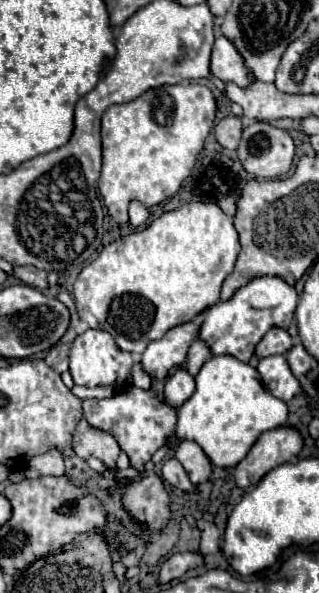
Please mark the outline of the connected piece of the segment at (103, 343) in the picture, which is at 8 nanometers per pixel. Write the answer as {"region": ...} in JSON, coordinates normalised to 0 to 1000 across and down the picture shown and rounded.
{"region":[[[273,556],[266,563],[241,567],[229,573],[223,594],[216,594],[216,624],[248,651],[310,651],[310,648],[354,648],[361,651],[398,651],[411,644],[411,617],[417,617],[417,600],[411,594],[386,594],[354,567],[323,556]]]}

